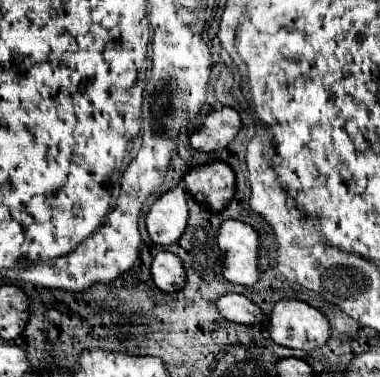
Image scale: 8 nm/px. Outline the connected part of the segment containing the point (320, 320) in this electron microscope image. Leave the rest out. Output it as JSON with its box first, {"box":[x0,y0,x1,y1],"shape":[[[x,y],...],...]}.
{"box":[264,299,330,351],"shape":[[[296,299],[278,301],[270,311],[264,329],[274,343],[304,351],[322,347],[330,337],[326,317],[318,309]]]}

